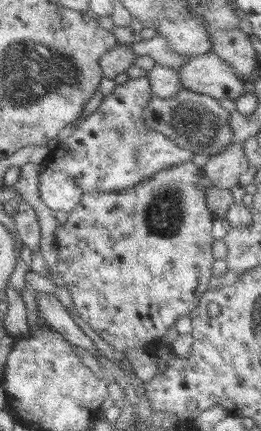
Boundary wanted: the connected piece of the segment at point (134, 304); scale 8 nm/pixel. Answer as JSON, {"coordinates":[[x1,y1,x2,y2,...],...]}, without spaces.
{"coordinates":[[195,161,182,162,181,164,167,167,154,177,140,182,138,185,132,186,117,193,85,193,81,204,74,208,68,217,68,221,59,224,56,229,56,244,58,244,58,272,72,294,76,309,79,315,113,348,123,353,134,353,141,349,143,344,157,342,169,334,171,328,175,328,179,324,180,318,190,315,198,308,199,303,210,290,211,277,214,276,214,264,217,261,214,255,213,224,217,215,209,208,209,200,207,200,207,188,201,185,201,180,208,176,207,170]]}

